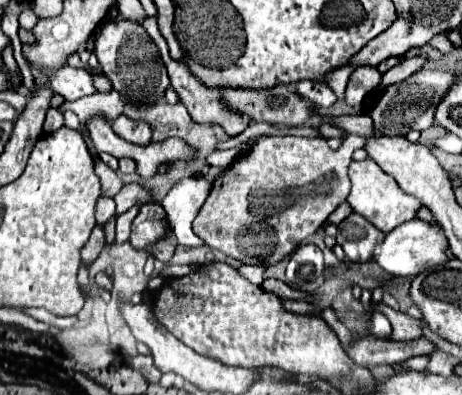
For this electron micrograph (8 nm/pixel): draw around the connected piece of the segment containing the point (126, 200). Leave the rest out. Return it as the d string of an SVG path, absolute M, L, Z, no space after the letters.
M126 184L116 196L114 196L114 202L116 202L116 216L124 214L128 208L136 206L136 204L146 204L152 200L152 192L150 190L144 190L140 184Z

